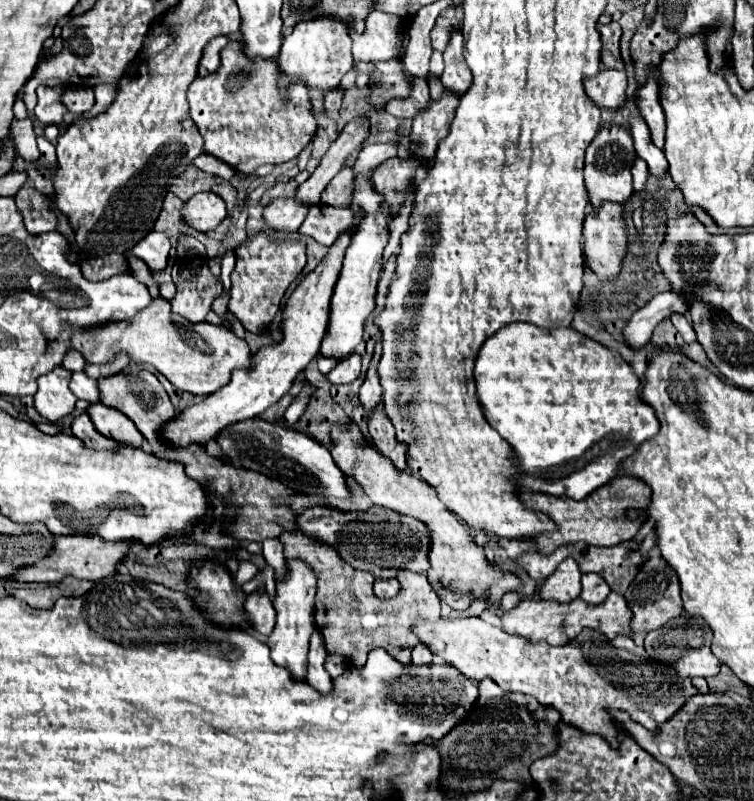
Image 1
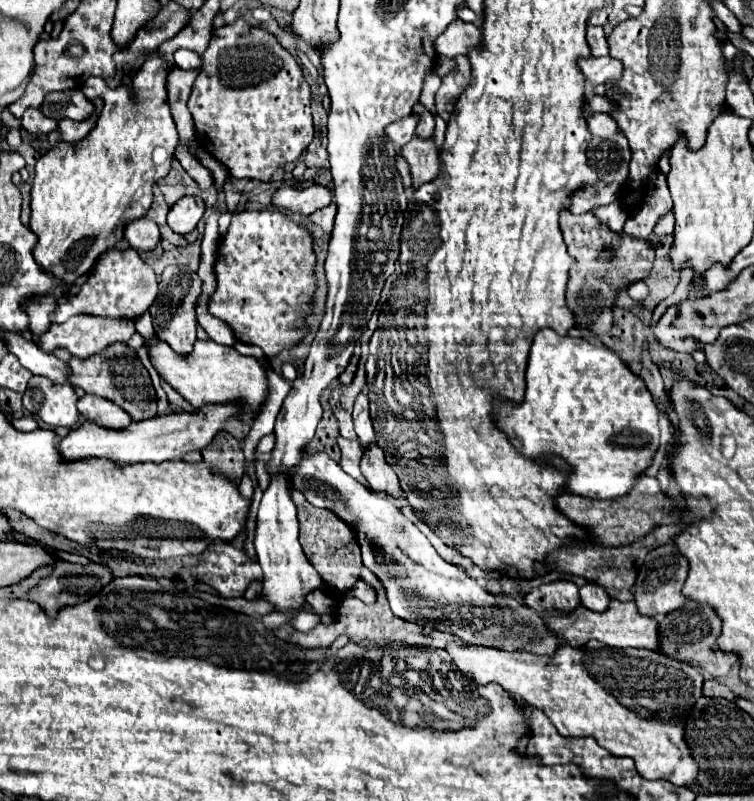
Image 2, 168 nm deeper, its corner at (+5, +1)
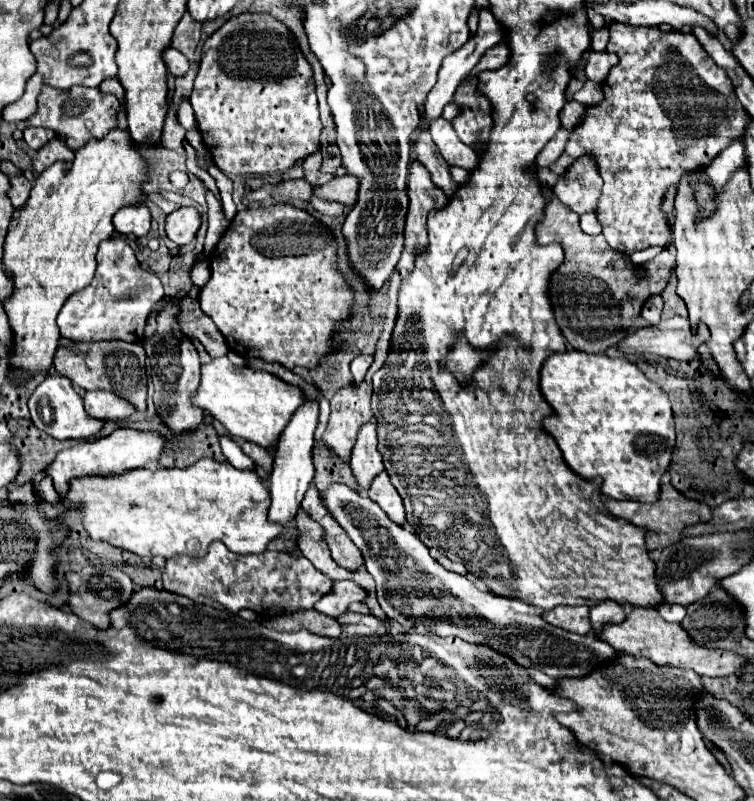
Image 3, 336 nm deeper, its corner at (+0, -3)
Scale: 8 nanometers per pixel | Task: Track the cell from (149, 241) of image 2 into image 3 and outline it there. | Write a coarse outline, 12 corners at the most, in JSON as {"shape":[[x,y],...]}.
{"shape":[[145,204],[115,212],[113,226],[121,236],[145,236],[151,214]]}

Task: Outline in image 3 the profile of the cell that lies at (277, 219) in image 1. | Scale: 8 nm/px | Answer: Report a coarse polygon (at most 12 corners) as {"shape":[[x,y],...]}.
{"shape":[[351,174],[335,176],[315,194],[353,206],[359,180]]}

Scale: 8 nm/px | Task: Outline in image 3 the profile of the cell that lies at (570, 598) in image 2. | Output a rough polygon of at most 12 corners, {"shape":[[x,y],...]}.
{"shape":[[557,606],[543,618],[567,632],[589,634],[587,606]]}

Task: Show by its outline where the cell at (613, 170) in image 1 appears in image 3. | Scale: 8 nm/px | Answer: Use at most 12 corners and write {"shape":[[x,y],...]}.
{"shape":[[593,160],[555,182],[553,194],[577,214],[595,212],[601,176]]}

